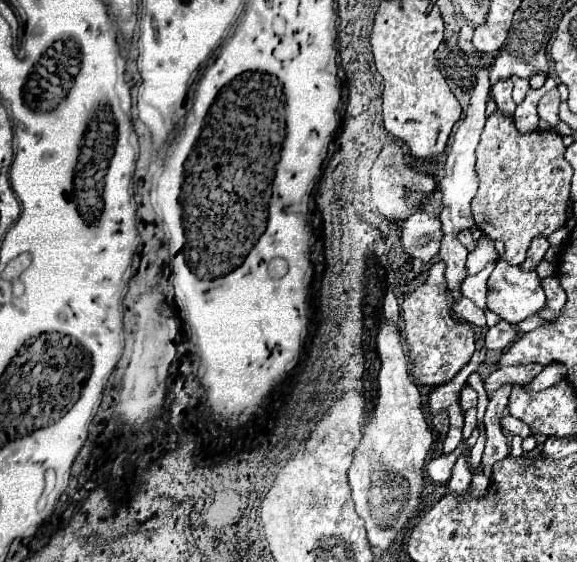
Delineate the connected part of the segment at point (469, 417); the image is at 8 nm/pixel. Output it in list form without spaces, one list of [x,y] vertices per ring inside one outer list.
[[[477,408],[469,409],[464,415],[464,427],[462,430],[463,439],[471,436],[475,428],[477,428]]]

